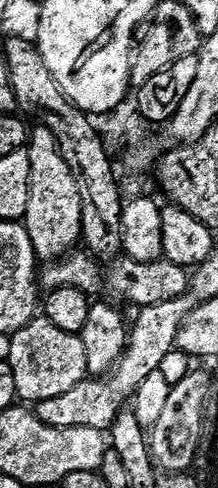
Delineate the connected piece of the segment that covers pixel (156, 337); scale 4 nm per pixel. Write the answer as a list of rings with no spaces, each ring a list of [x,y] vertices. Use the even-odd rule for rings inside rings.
[[[163,304],[149,305],[138,311],[138,318],[132,323],[128,335],[128,346],[123,357],[112,367],[111,371],[102,375],[100,380],[84,380],[77,388],[69,388],[65,396],[53,396],[53,400],[41,400],[34,407],[36,414],[46,426],[53,428],[93,428],[104,432],[110,431],[111,425],[119,414],[124,413],[126,404],[134,399],[140,384],[159,370],[161,361],[173,350],[177,332],[192,310],[183,310],[179,318],[175,318],[175,326],[171,322],[163,322],[159,314],[163,314]]]

